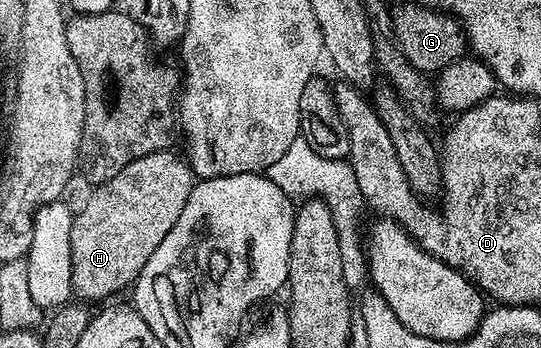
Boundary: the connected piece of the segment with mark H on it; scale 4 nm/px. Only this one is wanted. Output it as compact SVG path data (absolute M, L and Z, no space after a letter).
M169 148L150 152L150 156L142 156L118 176L99 183L96 190L84 202L81 210L75 211L70 228L70 254L72 256L72 293L85 303L100 302L119 290L127 291L135 283L142 272L146 260L154 256L154 248L166 240L166 232L178 224L178 216L182 216L182 208L186 208L186 200L190 200L190 192L194 185L192 167L183 157Z

